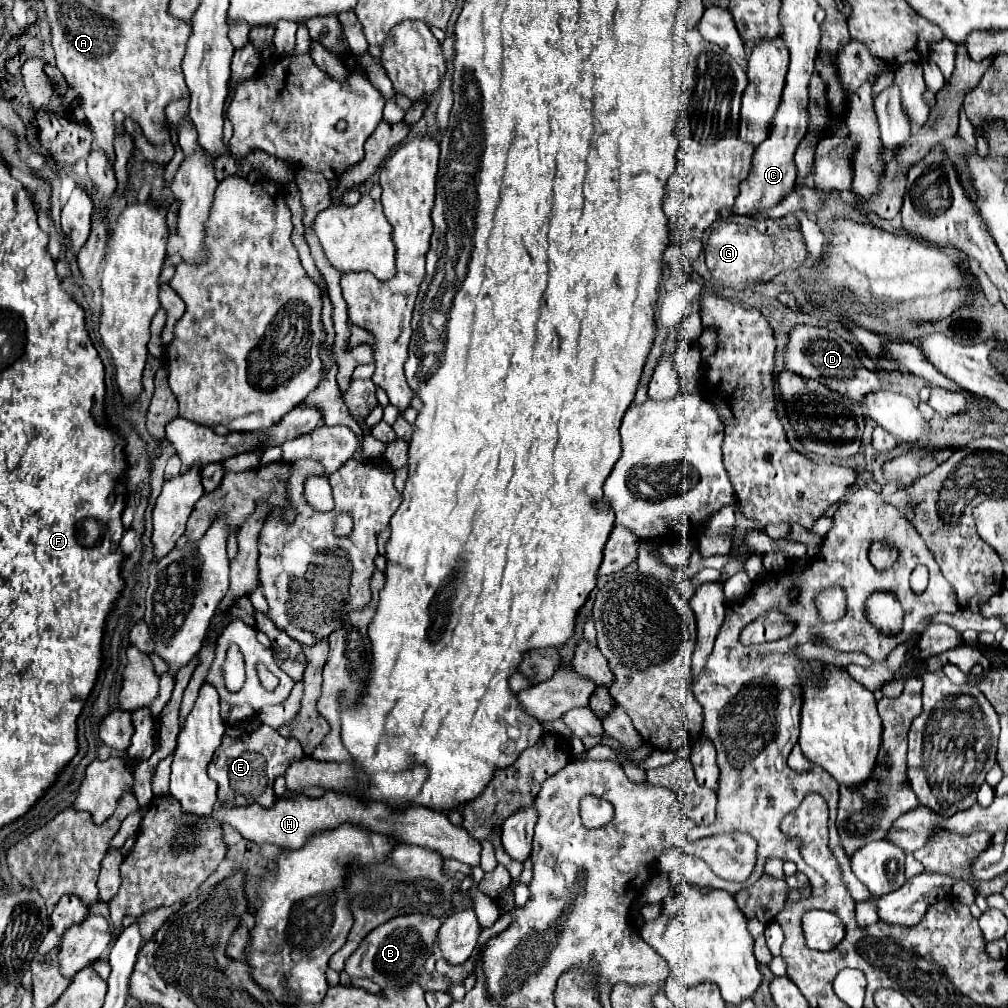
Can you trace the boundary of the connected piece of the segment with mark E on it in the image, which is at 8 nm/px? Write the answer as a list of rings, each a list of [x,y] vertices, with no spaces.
[[[259,725],[255,731],[243,733],[239,739],[229,735],[223,737],[217,749],[217,757],[213,759],[213,765],[219,769],[219,773],[209,773],[209,777],[219,785],[217,795],[221,801],[233,801],[239,805],[259,803],[269,807],[275,803],[273,781],[283,775],[293,761],[301,761],[303,757],[305,753],[297,741],[283,739],[279,731],[269,725]]]

